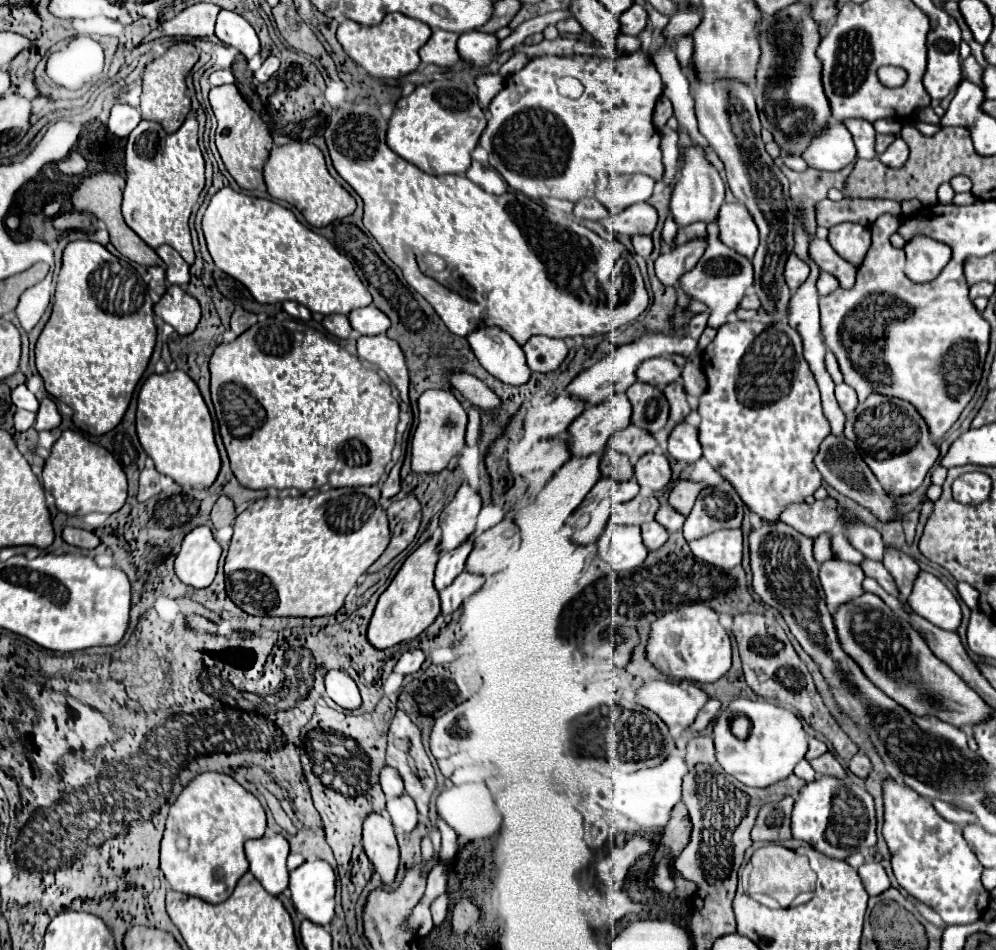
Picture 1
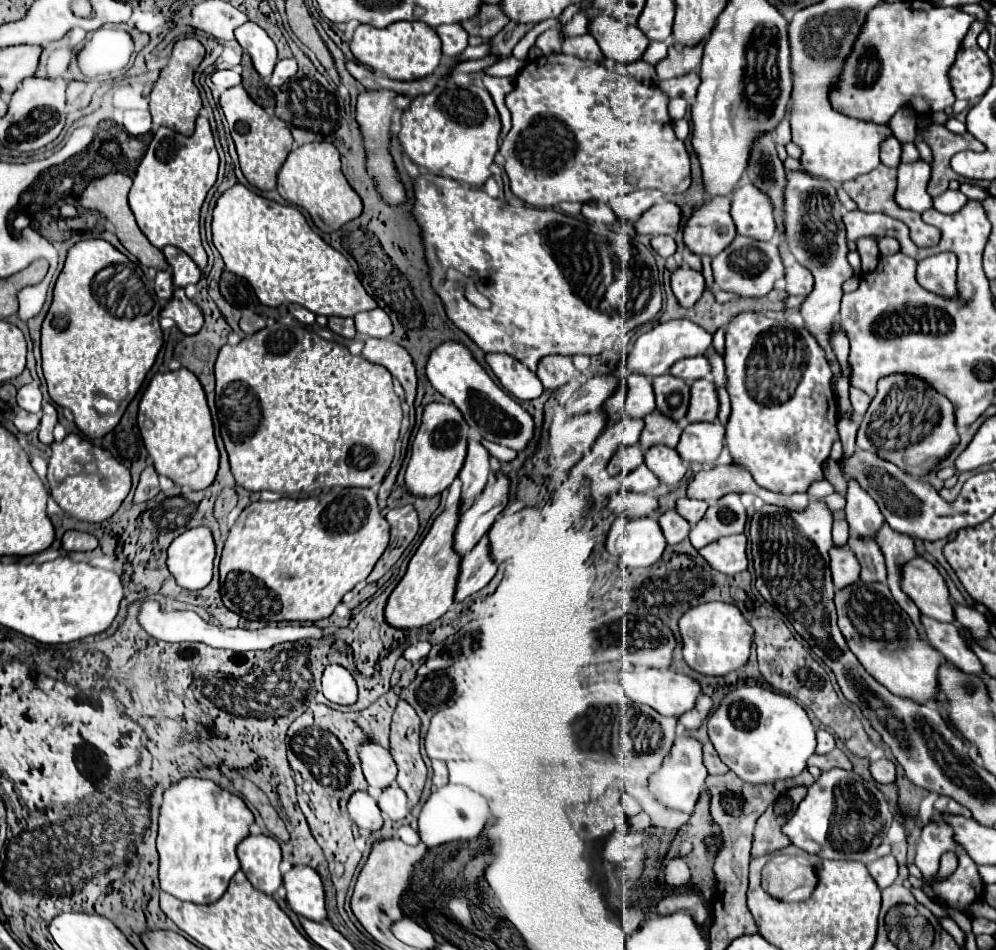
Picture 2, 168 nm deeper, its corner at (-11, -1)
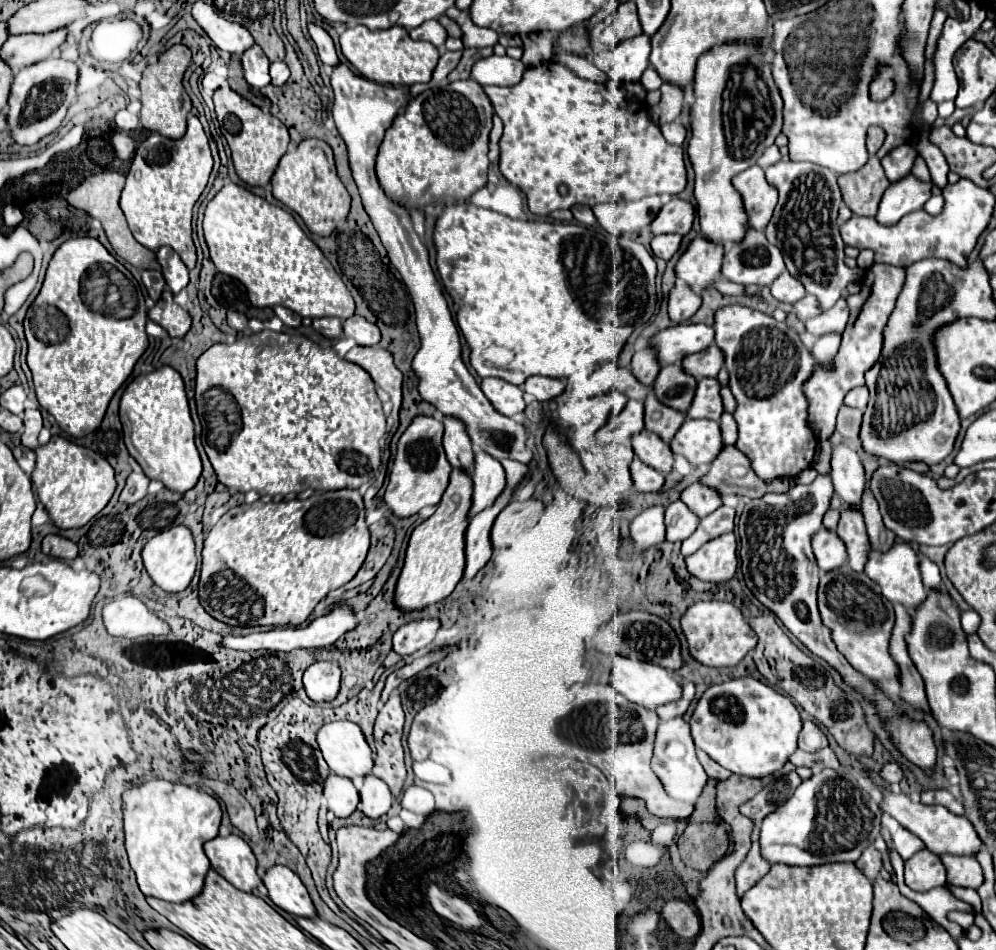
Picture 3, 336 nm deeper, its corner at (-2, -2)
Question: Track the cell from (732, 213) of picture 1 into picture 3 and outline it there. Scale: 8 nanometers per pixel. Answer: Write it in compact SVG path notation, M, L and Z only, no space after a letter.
M752 166L740 172L732 184L744 198L744 208L750 216L750 228L764 228L778 202L778 190L766 182L764 170L760 166Z

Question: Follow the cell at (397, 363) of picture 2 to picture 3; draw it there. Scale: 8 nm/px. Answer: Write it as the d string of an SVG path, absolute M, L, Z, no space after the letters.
M356 346L344 358L364 368L374 380L374 384L390 396L390 416L398 420L398 410L402 404L402 372L394 366L392 354L380 346Z

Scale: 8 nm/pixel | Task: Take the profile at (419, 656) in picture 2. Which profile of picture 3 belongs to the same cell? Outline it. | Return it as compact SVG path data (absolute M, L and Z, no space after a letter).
M424 618L400 626L394 634L394 652L398 652L400 656L410 656L424 650L436 638L438 628L440 628L438 618Z

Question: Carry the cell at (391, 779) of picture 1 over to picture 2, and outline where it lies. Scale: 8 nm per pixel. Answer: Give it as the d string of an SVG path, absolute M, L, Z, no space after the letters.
M363 743L359 749L359 757L363 763L363 773L365 773L371 789L383 791L383 789L387 789L387 785L395 783L397 765L387 749L383 749L375 743Z

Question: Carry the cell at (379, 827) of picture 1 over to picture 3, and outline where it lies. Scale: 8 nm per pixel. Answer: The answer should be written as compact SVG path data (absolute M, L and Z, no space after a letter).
M332 772L324 782L324 798L328 802L328 810L334 812L334 816L338 818L350 816L360 802L358 790L354 788L354 784L348 778L342 778Z

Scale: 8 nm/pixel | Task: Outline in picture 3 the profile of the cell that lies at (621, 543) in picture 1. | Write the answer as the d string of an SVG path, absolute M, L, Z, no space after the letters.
M654 506L644 510L640 516L634 518L630 532L640 550L660 544L666 538L666 524L664 524L664 506Z

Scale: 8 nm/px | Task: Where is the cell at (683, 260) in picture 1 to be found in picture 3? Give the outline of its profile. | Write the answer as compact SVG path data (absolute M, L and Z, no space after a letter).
M678 280L676 286L672 288L670 300L668 300L670 320L674 324L682 324L682 322L690 320L698 308L700 308L700 296L694 294L694 290L690 286L686 286L682 280Z

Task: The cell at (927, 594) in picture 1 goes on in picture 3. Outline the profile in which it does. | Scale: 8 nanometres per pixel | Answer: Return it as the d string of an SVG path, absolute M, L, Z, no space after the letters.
M894 544L888 552L878 552L878 550L870 550L870 560L864 566L864 572L882 588L882 594L896 604L902 604L908 612L916 610L916 606L920 606L926 598L926 590L920 578L920 570L918 570L918 554L906 544Z

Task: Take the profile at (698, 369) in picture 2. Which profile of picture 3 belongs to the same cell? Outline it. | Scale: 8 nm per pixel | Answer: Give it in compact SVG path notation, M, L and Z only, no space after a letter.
M716 344L708 346L706 350L702 350L698 354L686 356L684 362L682 362L684 370L688 374L696 376L696 378L706 378L706 376L716 378L720 368L722 368L722 364L724 364L724 354L722 354L722 350Z

